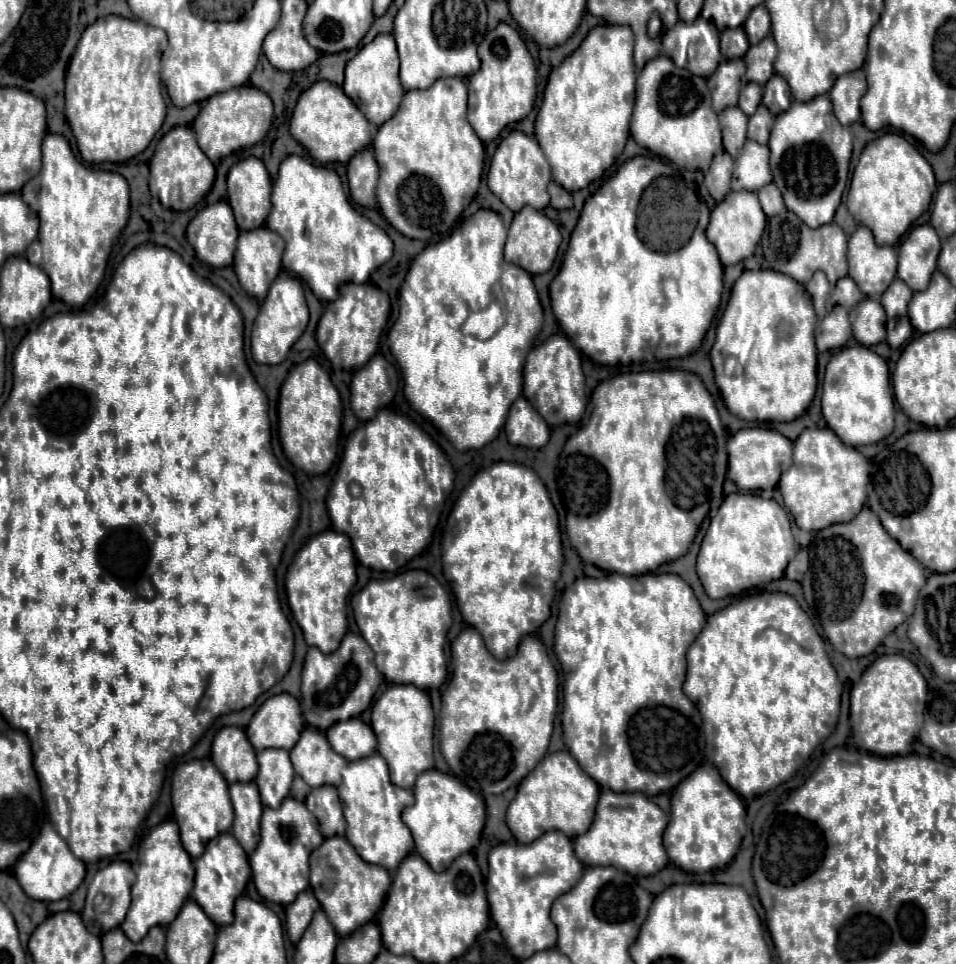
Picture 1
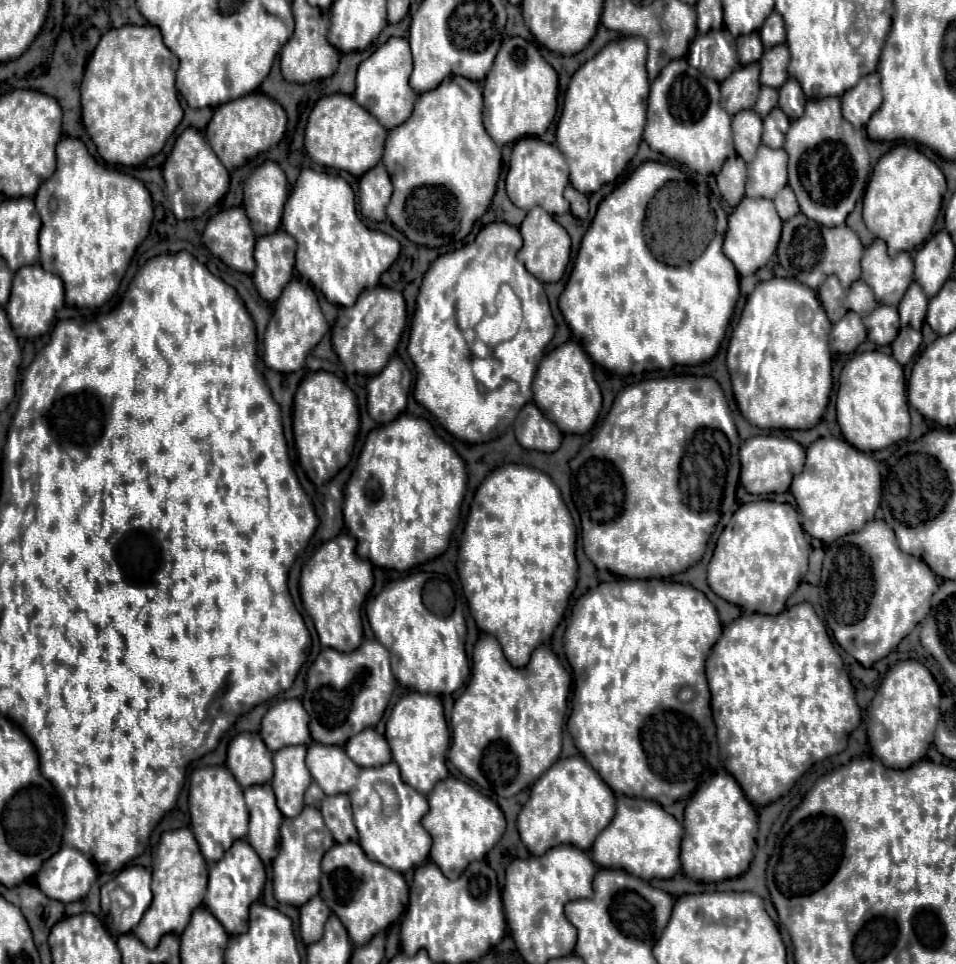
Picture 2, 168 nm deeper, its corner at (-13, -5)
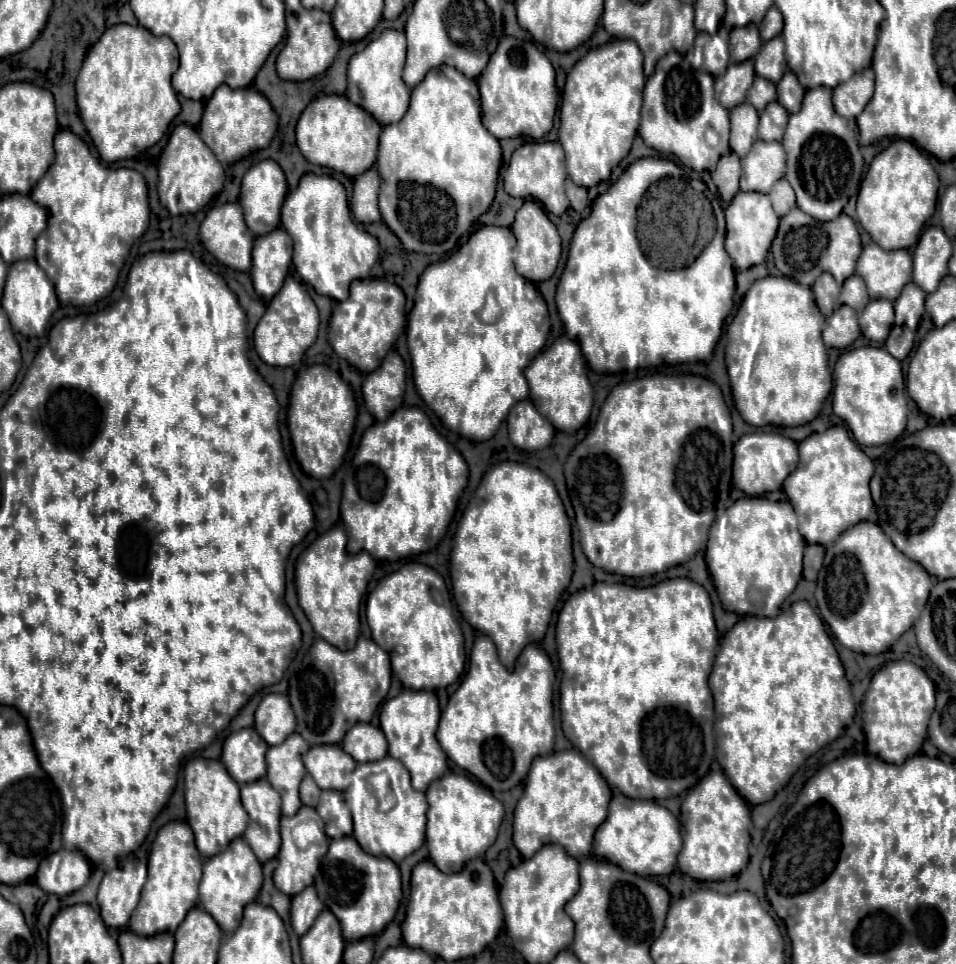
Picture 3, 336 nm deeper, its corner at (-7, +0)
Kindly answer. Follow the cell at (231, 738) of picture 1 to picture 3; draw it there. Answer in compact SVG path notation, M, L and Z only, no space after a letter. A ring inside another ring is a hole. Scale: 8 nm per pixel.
M242 728L226 738L222 762L238 784L254 782L266 776L266 750L268 744L254 728Z

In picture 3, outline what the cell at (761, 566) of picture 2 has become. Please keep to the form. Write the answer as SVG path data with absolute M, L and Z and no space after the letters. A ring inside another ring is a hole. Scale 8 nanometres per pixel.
M740 498L714 520L706 544L706 564L726 610L742 616L774 616L802 578L802 552L804 538L798 532L798 518L788 500L770 502L768 498Z

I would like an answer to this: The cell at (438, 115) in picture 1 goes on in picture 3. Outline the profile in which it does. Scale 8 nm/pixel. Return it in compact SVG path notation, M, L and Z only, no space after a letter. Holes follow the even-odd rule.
M450 66L434 68L412 90L410 108L404 120L382 128L376 160L376 170L382 178L378 200L380 214L406 250L424 254L448 252L456 246L458 238L470 230L472 222L490 208L496 194L500 162L500 144L480 120L480 96L476 80L466 78L462 72Z

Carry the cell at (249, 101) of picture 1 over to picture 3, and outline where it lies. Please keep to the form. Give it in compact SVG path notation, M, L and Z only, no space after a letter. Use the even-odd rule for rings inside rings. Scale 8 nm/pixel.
M224 84L206 102L206 110L198 126L198 132L200 138L206 142L206 146L216 154L216 158L222 164L234 164L248 152L266 148L274 138L276 128L278 128L278 116L272 110L266 96L262 96L256 88L232 90Z

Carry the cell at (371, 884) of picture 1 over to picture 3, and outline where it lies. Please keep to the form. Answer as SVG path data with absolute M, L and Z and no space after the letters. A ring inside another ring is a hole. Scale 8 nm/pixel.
M344 836L330 842L314 886L320 900L340 920L346 942L380 934L394 918L402 900L398 866L392 860L366 854L352 836Z

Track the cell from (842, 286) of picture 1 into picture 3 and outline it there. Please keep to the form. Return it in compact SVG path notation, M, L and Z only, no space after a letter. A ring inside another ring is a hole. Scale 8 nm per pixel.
M850 276L844 286L842 286L842 292L840 292L840 304L846 304L850 308L854 308L856 312L862 312L866 308L866 304L870 302L868 298L868 292L864 288L864 280L860 280L860 276Z

